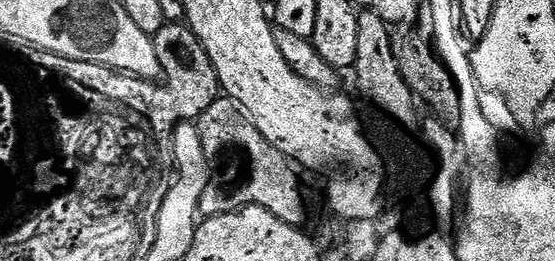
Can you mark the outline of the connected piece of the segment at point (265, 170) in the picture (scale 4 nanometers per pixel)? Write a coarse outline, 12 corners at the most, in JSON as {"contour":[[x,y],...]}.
{"contour":[[235,100],[197,126],[203,219],[264,207],[304,226],[299,171]]}

